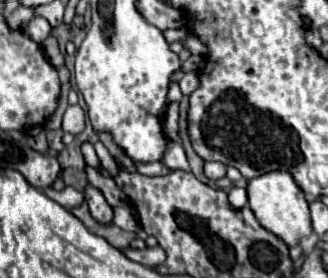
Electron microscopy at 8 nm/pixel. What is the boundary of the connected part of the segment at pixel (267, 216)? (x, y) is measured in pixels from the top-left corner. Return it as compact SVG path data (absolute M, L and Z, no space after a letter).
M269 171L261 177L255 177L247 183L247 197L249 207L255 213L257 221L271 233L275 233L279 239L283 239L289 247L297 245L303 237L311 233L311 219L309 219L309 203L305 199L305 193L299 189L291 173L287 171Z

